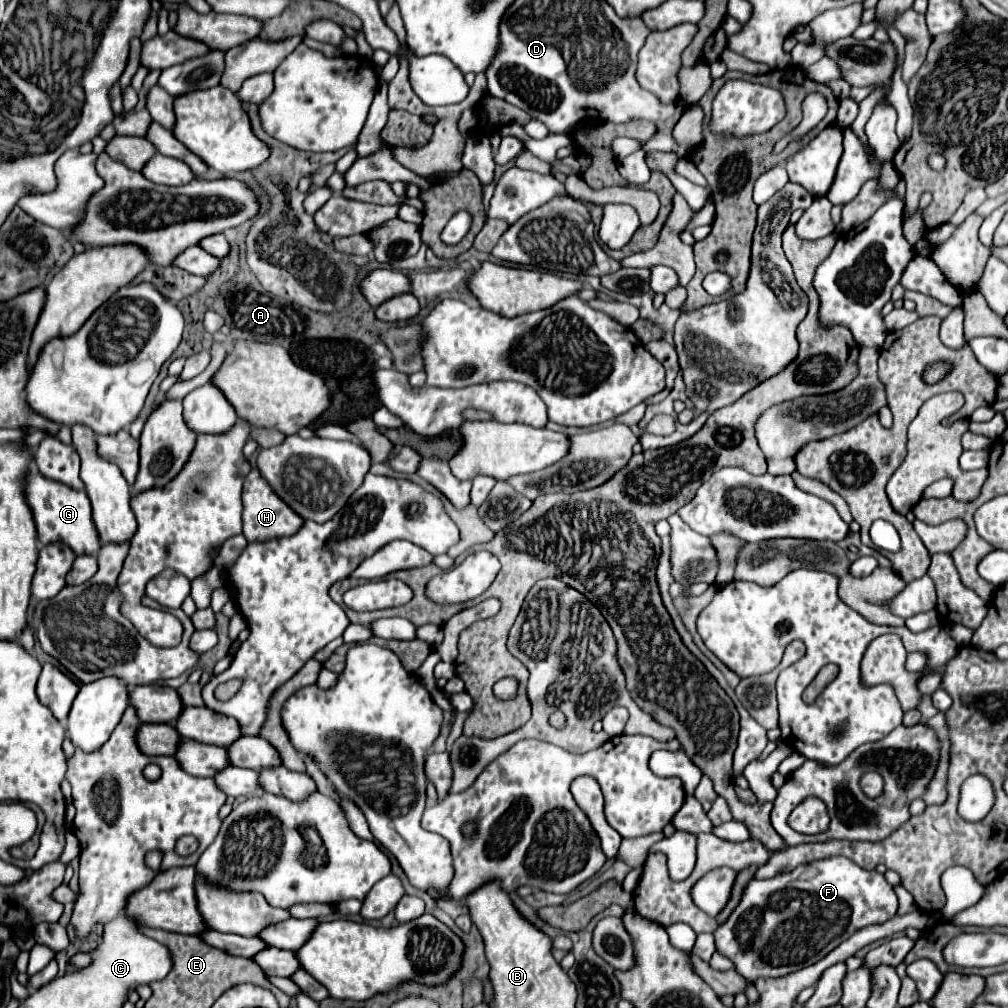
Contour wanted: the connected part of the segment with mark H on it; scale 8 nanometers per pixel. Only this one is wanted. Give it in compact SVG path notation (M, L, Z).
M253 468L245 480L243 486L243 536L247 538L247 542L267 542L273 538L287 538L297 534L305 520L293 512L291 506L287 506L277 494L275 490L269 486L269 482L261 476L261 472L257 468Z

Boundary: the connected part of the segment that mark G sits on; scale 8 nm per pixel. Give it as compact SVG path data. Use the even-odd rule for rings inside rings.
M31 472L27 476L27 486L25 486L27 502L31 506L35 524L37 524L37 534L43 544L49 542L65 542L73 548L75 554L97 554L101 548L99 532L93 524L93 514L91 514L91 504L87 494L81 490L73 490L61 482L53 482L37 472Z

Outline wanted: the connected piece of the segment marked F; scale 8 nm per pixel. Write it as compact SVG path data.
M833 856L829 860L815 860L811 864L801 864L793 872L769 878L769 880L751 880L745 888L745 894L729 916L715 932L717 952L729 958L735 964L735 970L747 980L755 982L757 978L779 978L791 972L797 972L805 966L819 962L843 940L853 936L857 930L883 924L893 918L897 912L897 894L885 876L879 872L869 872L853 864L849 858Z

